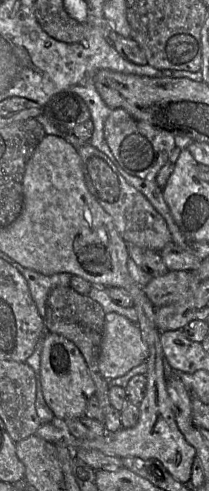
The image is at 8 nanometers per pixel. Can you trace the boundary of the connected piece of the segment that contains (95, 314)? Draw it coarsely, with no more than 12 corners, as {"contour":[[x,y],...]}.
{"contour":[[70,286],[51,290],[47,332],[72,341],[94,381],[103,419],[109,382],[99,369],[102,306]]}

